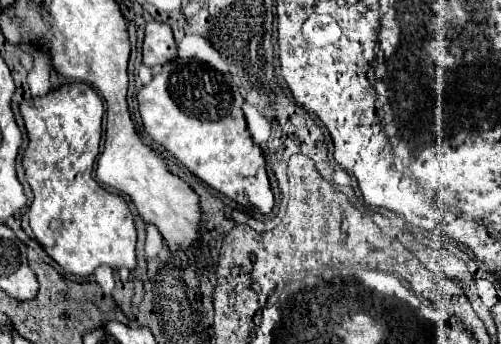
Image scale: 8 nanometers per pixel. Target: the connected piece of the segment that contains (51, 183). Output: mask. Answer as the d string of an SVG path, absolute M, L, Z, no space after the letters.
M87 83L63 85L57 91L47 93L45 97L23 101L21 117L25 121L29 137L23 167L25 177L33 189L33 203L23 215L23 231L27 235L33 235L33 239L45 249L45 253L73 275L91 277L93 271L101 265L107 265L111 269L127 267L129 271L133 271L135 243L137 243L133 215L123 197L105 191L93 179L93 165L99 153L101 119L103 119L103 101L99 99L99 95Z

